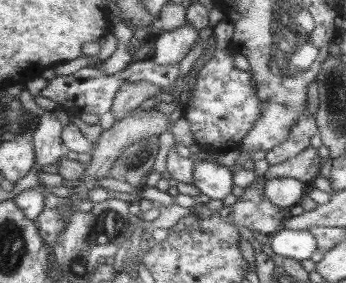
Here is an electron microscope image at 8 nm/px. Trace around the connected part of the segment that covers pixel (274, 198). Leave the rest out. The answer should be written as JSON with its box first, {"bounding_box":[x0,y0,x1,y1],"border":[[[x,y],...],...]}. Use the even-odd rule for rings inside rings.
{"bounding_box":[262,177,306,209],"border":[[[286,177],[270,178],[264,182],[262,191],[272,205],[280,206],[281,209],[298,205],[306,194],[299,180]]]}

